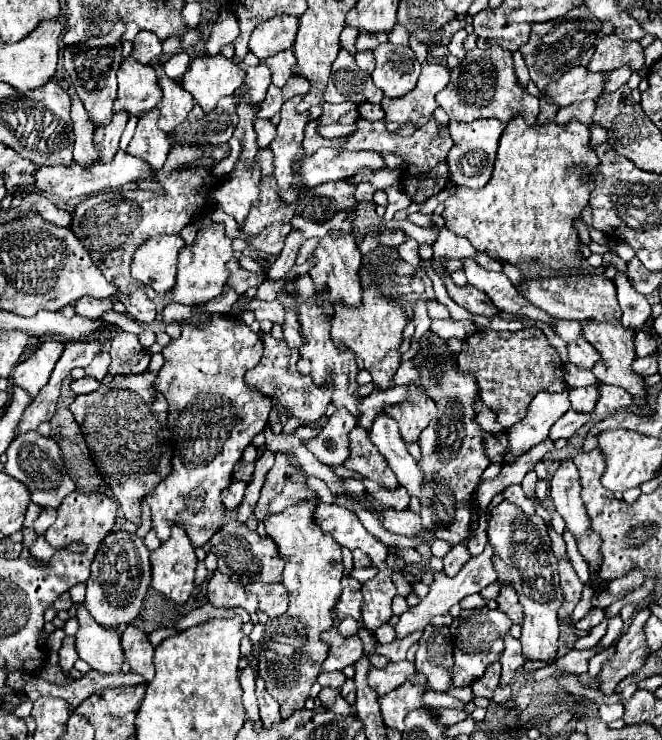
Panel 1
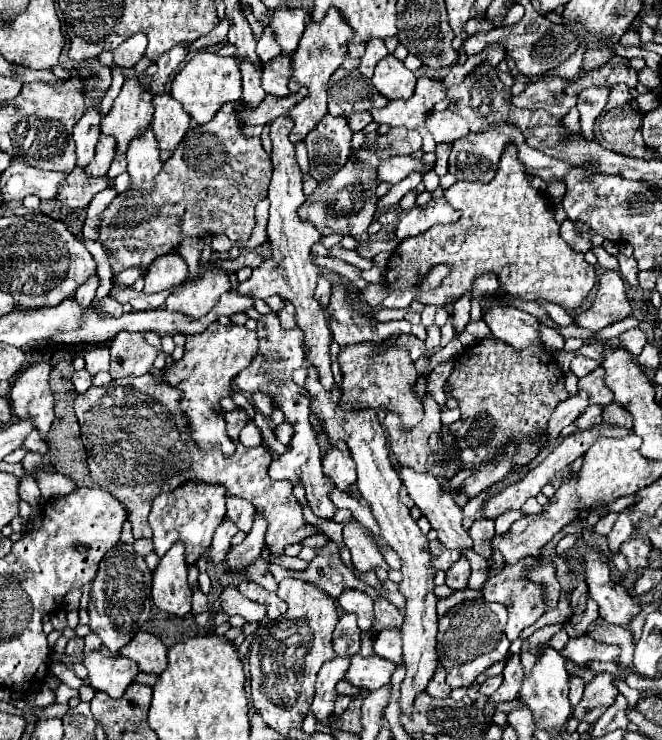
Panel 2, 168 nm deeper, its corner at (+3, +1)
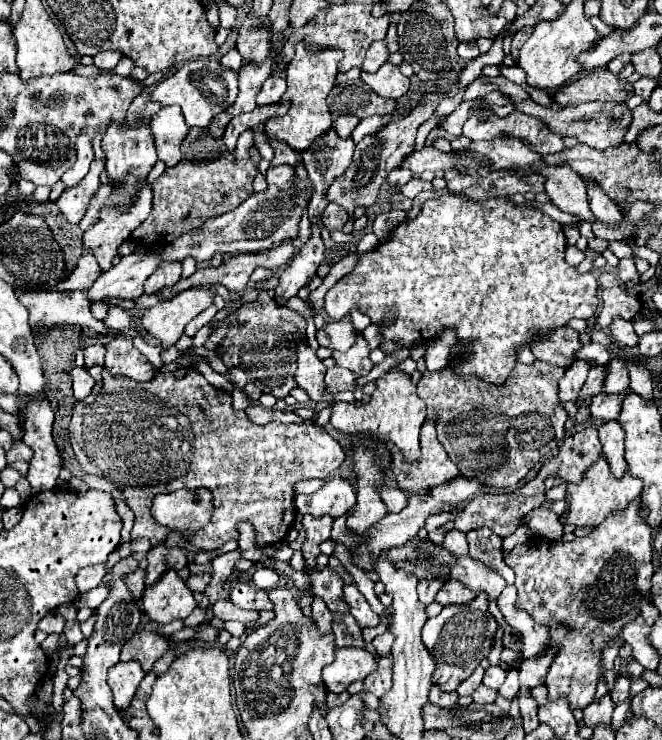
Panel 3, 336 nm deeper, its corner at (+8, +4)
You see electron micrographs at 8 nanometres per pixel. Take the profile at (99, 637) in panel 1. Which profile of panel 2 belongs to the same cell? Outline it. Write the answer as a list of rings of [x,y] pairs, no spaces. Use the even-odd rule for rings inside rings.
[[[92,651],[86,661],[88,679],[96,691],[104,691],[110,697],[118,699],[124,695],[126,687],[130,687],[140,673],[138,665],[122,655],[118,659],[106,659],[98,651]]]

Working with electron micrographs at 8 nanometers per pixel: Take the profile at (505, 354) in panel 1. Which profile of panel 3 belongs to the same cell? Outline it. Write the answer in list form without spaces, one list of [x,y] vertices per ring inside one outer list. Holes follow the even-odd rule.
[[[535,360],[533,364],[517,362],[503,384],[491,384],[477,376],[461,376],[453,366],[445,366],[439,372],[423,372],[417,382],[417,394],[427,404],[427,416],[435,420],[437,440],[445,446],[449,458],[457,464],[463,476],[477,478],[495,488],[513,488],[529,470],[551,456],[565,438],[565,422],[569,414],[559,404],[557,396],[557,382],[561,376],[563,368],[553,368],[553,364],[541,360]]]

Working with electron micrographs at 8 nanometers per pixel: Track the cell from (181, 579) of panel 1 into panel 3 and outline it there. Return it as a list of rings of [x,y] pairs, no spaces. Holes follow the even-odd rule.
[[[173,568],[163,572],[157,584],[145,586],[141,600],[149,618],[159,624],[167,624],[175,618],[185,620],[197,606],[193,592]]]

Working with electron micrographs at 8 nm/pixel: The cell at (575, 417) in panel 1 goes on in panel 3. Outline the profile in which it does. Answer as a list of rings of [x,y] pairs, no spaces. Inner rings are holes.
[[[625,392],[619,394],[597,394],[591,398],[591,420],[613,420],[619,416],[621,412],[621,396],[625,396]]]

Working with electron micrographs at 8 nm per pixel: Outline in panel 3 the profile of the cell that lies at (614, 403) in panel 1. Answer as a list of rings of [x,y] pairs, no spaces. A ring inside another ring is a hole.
[[[607,420],[599,426],[599,440],[603,444],[603,456],[607,458],[611,472],[619,478],[627,470],[625,462],[625,430],[617,420]]]

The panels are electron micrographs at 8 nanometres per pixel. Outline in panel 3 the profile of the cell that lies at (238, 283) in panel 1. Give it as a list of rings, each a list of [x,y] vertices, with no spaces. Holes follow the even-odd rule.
[[[325,318],[325,324],[321,330],[317,330],[317,342],[319,346],[327,346],[333,350],[347,350],[353,344],[355,328],[351,320],[329,320]]]

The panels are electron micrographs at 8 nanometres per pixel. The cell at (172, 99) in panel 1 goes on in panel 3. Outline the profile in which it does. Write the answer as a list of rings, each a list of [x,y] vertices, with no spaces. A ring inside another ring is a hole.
[[[163,106],[151,118],[151,130],[153,130],[159,160],[163,160],[167,166],[177,164],[183,156],[179,150],[179,144],[189,130],[189,126],[183,120],[181,108],[179,106]]]

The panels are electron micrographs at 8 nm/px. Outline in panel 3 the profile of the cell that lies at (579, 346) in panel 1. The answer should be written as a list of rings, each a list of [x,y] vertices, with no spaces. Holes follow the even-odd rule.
[[[575,360],[563,374],[563,378],[559,380],[559,402],[567,402],[567,400],[577,400],[577,392],[581,390],[581,386],[587,380],[587,372],[589,372],[589,364],[585,360]]]

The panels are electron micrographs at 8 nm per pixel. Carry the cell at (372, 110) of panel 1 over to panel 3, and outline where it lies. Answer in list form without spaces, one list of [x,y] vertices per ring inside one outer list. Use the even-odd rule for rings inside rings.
[[[339,116],[337,122],[335,122],[335,130],[337,130],[337,134],[341,138],[349,138],[357,124],[359,124],[359,118],[357,116]]]

